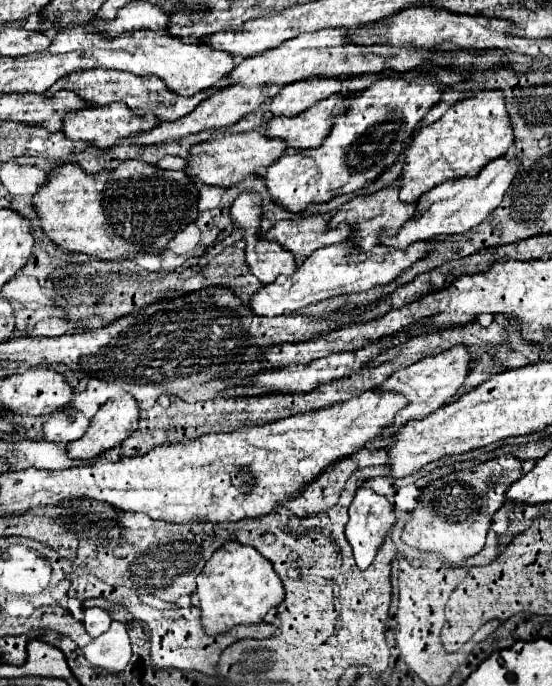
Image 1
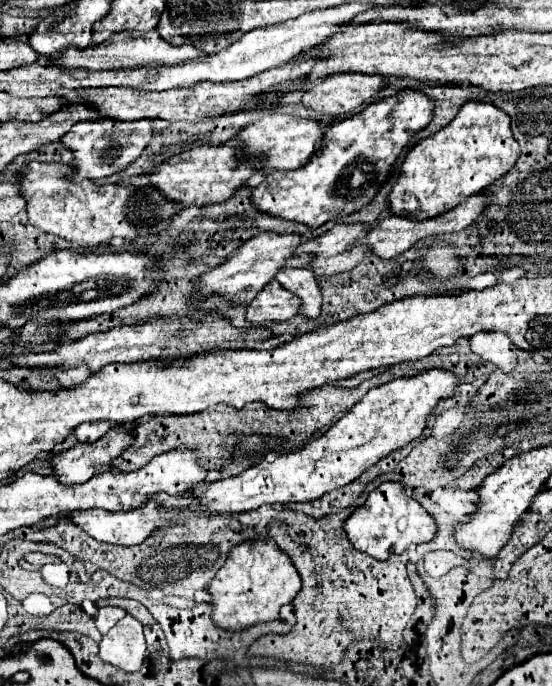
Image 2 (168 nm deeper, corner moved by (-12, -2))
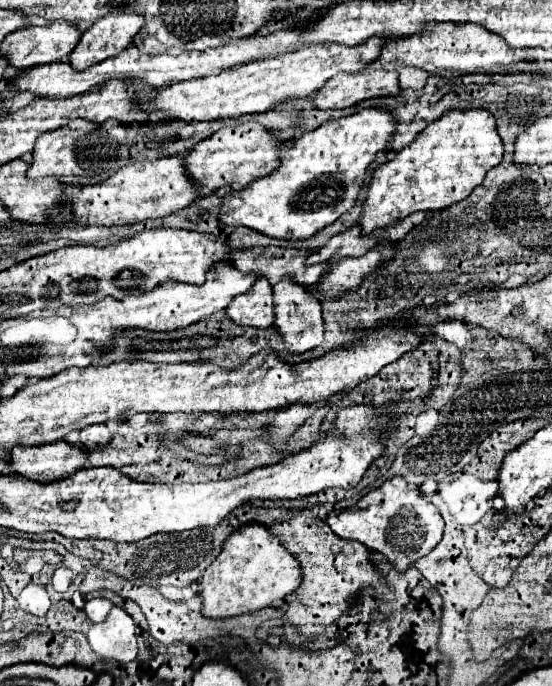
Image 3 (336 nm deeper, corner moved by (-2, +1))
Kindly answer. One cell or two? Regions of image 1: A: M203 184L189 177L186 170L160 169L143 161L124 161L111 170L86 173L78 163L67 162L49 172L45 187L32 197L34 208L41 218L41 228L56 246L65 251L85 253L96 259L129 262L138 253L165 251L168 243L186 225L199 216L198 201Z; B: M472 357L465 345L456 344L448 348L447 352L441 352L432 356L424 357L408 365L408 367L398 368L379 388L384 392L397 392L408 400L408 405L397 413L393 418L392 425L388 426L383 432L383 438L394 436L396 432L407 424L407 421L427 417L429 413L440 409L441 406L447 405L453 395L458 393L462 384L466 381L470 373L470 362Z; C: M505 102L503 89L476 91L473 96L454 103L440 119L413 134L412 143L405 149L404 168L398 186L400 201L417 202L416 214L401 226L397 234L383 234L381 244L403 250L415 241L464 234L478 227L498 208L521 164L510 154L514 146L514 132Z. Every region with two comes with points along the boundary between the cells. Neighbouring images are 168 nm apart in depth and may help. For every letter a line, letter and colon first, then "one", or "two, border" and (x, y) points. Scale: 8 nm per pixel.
A: one
B: one
C: two, border (509, 153), (495, 156), (475, 174), (451, 178), (436, 184), (417, 201)

